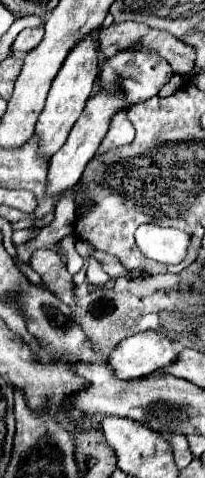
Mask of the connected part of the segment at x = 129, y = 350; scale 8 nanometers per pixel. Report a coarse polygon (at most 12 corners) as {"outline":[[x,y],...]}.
{"outline":[[156,333],[122,339],[106,357],[116,379],[138,379],[176,357]]}

